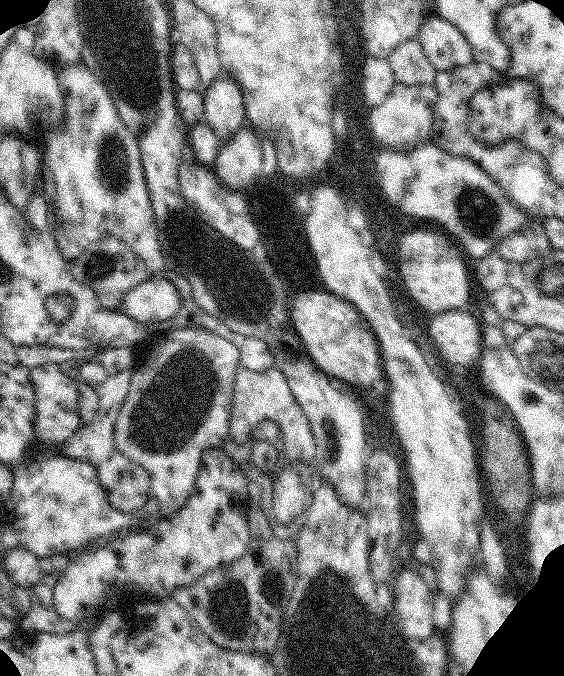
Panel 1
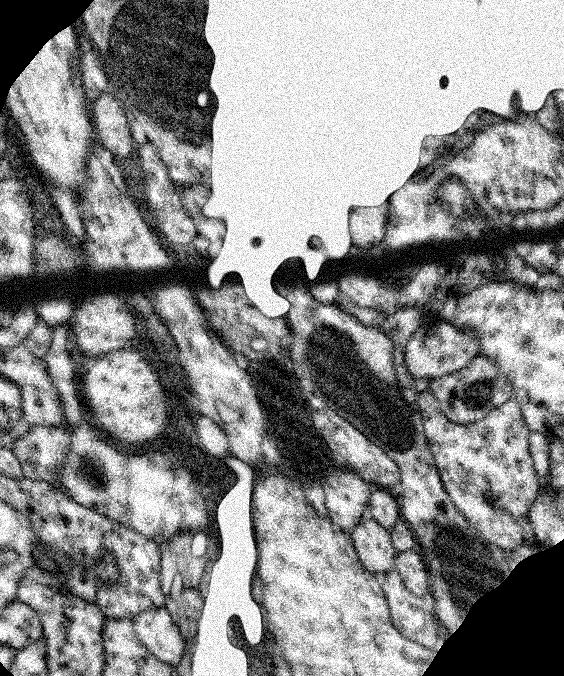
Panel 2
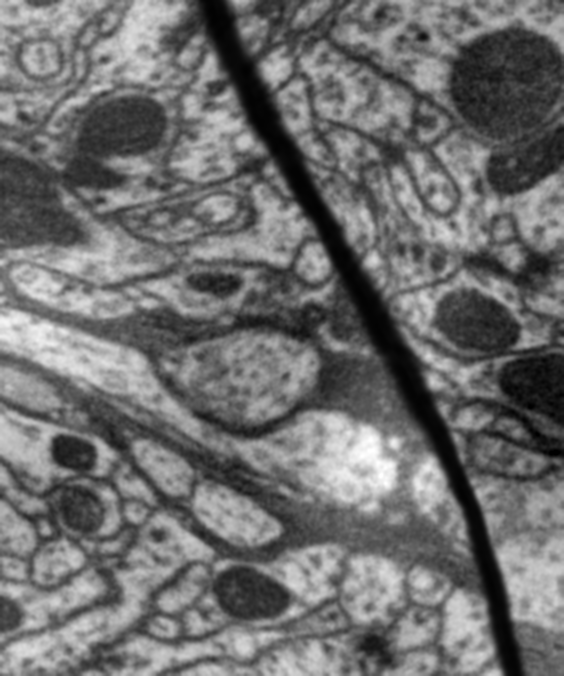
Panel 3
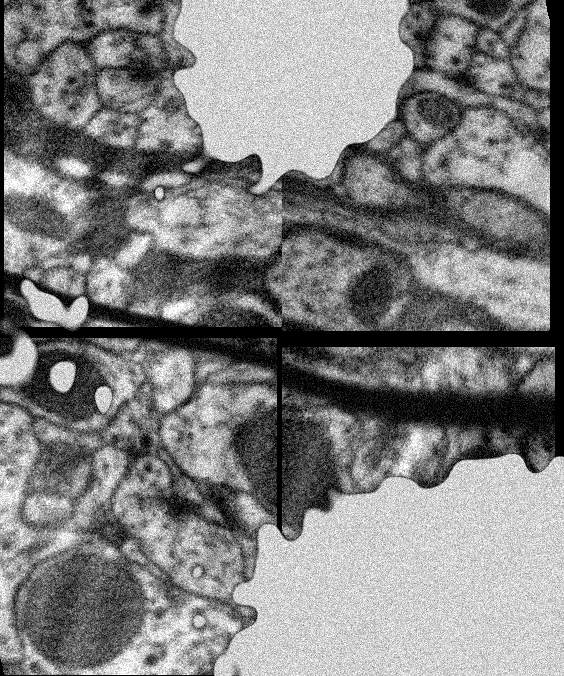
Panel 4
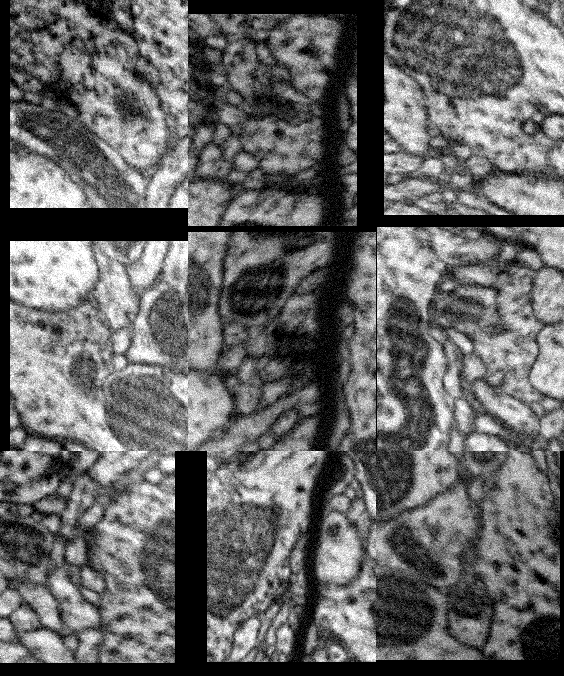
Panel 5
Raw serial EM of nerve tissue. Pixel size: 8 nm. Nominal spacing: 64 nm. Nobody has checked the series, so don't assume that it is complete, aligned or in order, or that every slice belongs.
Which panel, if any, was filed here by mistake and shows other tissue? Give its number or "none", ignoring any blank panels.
5

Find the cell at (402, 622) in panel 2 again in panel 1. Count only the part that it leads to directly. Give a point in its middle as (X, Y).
(189, 24)

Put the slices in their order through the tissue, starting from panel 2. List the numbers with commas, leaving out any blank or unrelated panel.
2, 1, 3, 4

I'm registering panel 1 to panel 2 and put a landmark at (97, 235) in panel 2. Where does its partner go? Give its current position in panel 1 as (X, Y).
(461, 493)

